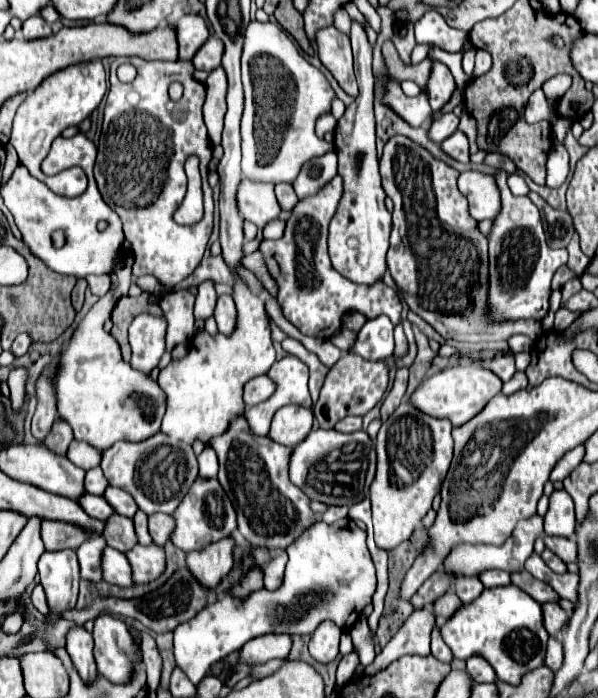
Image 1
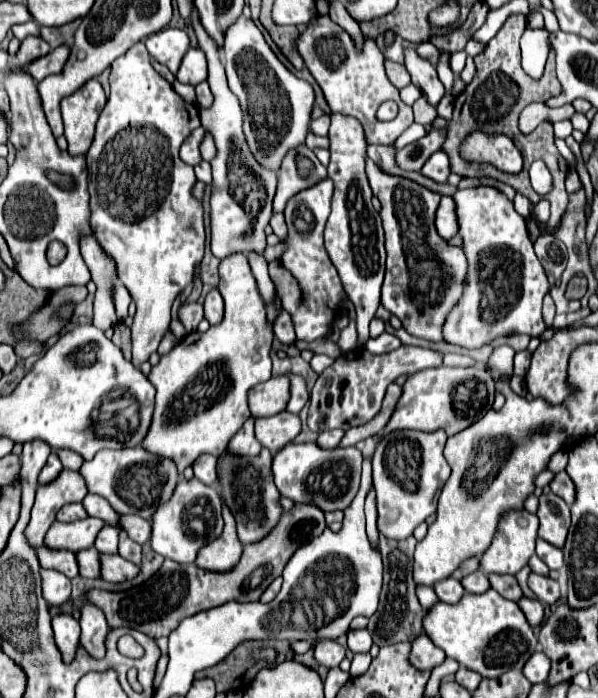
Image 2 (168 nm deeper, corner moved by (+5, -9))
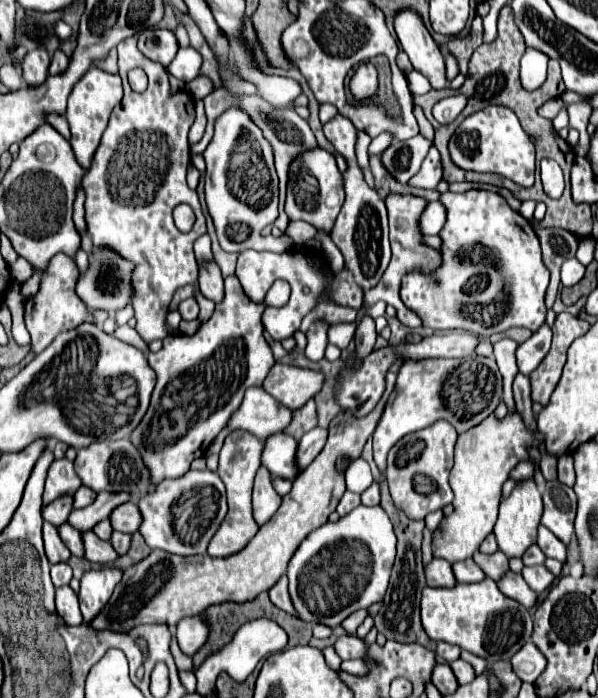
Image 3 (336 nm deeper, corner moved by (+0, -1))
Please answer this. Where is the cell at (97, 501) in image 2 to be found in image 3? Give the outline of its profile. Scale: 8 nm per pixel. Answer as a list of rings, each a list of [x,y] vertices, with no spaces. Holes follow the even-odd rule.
[[[79,487],[77,493],[73,495],[73,509],[83,509],[85,505],[93,503],[93,497],[97,493],[93,493],[93,489],[85,489],[85,487]]]

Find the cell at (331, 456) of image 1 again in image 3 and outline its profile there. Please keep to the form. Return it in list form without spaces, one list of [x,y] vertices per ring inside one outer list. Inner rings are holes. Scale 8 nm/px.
[[[275,433],[263,441],[261,465],[269,469],[273,477],[295,479],[297,469],[293,465],[293,457],[297,453],[297,441],[291,435]]]

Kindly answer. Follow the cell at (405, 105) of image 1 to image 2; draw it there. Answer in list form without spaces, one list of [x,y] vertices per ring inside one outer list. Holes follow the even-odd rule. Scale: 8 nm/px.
[[[318,15],[300,35],[300,41],[296,41],[296,47],[306,67],[322,87],[330,109],[334,113],[352,115],[360,119],[360,123],[364,125],[368,143],[392,145],[414,123],[412,107],[402,103],[398,89],[388,81],[384,73],[384,53],[376,47],[375,40],[364,35],[363,50],[356,51],[356,47],[352,45],[352,39],[348,37],[348,33],[344,33],[344,29],[340,29],[330,17]],[[384,101],[396,101],[398,105],[396,119],[380,121],[376,117],[376,111]]]

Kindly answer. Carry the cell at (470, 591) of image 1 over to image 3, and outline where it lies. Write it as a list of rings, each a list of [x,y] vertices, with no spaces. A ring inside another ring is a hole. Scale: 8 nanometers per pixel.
[[[439,557],[425,565],[425,579],[429,587],[453,587],[457,583],[451,571],[451,563]]]

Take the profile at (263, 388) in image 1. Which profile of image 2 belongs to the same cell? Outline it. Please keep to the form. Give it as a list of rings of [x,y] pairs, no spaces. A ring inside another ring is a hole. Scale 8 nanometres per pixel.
[[[272,377],[248,391],[248,407],[252,417],[268,417],[284,411],[288,403],[288,377]]]

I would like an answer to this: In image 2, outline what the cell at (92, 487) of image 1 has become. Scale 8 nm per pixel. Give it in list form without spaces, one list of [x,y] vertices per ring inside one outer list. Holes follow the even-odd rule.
[[[64,469],[54,483],[38,487],[36,501],[32,507],[32,519],[26,527],[28,545],[34,551],[38,551],[44,545],[42,543],[44,535],[54,523],[58,509],[66,503],[82,503],[86,495],[88,495],[88,487],[84,483],[84,477],[78,471],[70,471],[70,469]]]

